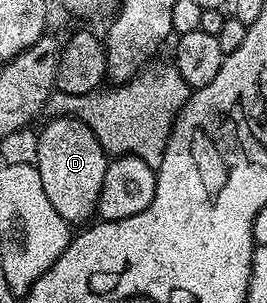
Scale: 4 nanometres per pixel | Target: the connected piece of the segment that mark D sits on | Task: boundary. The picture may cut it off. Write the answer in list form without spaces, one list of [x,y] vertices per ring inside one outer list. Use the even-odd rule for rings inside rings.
[[[54,117],[40,133],[36,141],[34,164],[42,177],[43,190],[51,206],[69,223],[84,221],[96,212],[98,191],[102,191],[102,179],[106,179],[106,167],[110,160],[102,143],[90,131],[85,121],[76,117]]]

